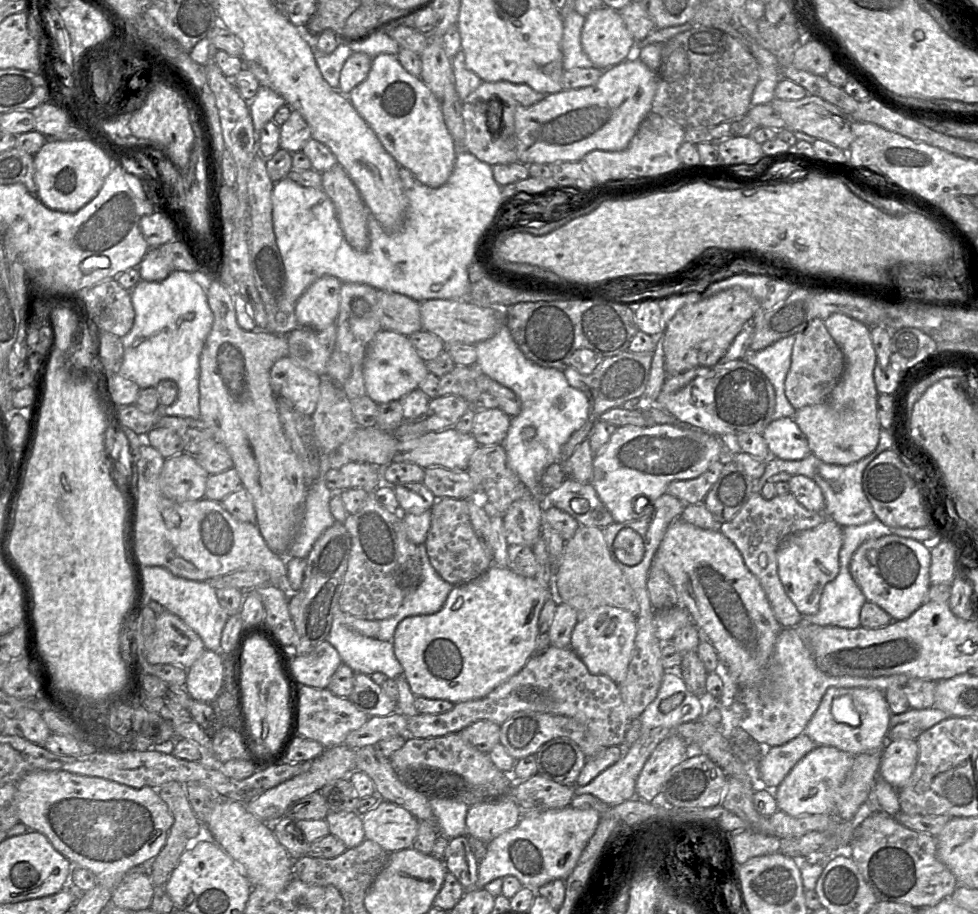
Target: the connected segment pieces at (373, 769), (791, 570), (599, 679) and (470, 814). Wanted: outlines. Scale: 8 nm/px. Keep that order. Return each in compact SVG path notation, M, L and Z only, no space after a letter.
M374 745L356 750L356 769L365 772L373 781L382 800L404 807L419 821L436 826L429 798L404 784L394 771L389 758L377 751Z
M831 518L820 525L787 537L777 551L778 575L786 594L802 615L815 614L825 585L840 570L839 552L843 544L843 528Z
M551 646L543 654L531 657L515 675L486 696L459 702L440 714L421 714L407 717L409 737L429 738L459 732L479 721L503 724L519 711L535 711L561 715L586 725L596 740L605 747L623 745L630 725L630 716L622 700L619 685L605 675L592 674L569 647Z
M510 791L500 798L470 806L466 816L466 835L488 844L514 828L519 820L520 811Z

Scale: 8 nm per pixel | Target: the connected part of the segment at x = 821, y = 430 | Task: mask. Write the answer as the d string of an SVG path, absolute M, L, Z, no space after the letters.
M842 313L830 315L824 323L844 354L844 373L822 403L796 409L793 418L807 437L812 454L827 464L849 465L871 454L879 443L879 392L873 374L877 355L871 338L871 328L864 323Z

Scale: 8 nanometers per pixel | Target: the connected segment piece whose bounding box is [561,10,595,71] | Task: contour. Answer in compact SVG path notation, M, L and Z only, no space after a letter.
M575 10L563 20L564 29L561 42L562 63L565 71L574 68L595 68L581 46L581 31L585 17Z

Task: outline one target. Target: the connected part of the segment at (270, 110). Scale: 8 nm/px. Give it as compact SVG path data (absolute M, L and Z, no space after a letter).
M260 86L255 97L249 102L250 114L255 131L255 140L257 141L257 151L259 154L260 152L258 150L258 143L259 143L259 133L261 129L264 127L264 125L267 122L273 119L273 116L276 113L276 111L284 105L286 105L284 98L281 95L279 95L277 92L266 86Z

